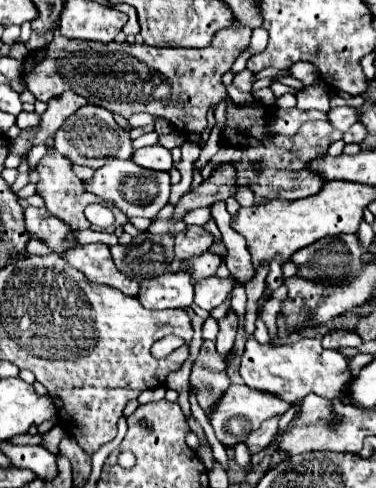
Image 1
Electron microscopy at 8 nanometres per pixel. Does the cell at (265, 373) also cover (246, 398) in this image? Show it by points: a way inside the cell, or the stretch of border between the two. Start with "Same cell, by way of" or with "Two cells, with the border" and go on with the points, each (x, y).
Two cells, with the border (245, 384), (248, 385), (249, 388), (259, 389), (261, 392), (273, 393), (274, 395), (284, 398), (286, 401), (289, 401), (293, 404)

